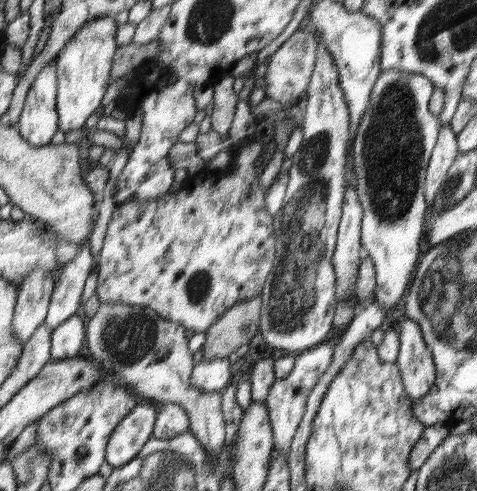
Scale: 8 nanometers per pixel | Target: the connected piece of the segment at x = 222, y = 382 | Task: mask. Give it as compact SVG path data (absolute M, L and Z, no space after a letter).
M228 358L202 360L191 372L192 388L204 392L224 392L236 377L230 374Z

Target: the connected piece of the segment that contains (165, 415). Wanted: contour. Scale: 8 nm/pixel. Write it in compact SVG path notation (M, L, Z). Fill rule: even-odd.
M164 402L157 413L153 436L170 440L191 428L189 416L184 407L173 402Z

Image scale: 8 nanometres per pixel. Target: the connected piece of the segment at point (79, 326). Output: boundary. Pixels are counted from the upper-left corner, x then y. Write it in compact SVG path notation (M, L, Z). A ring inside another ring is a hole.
M81 313L72 315L51 332L51 358L54 361L76 357L84 346L86 319Z

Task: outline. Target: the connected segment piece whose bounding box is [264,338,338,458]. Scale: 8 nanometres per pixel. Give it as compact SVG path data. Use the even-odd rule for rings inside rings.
M332 338L330 341L324 340L315 347L297 353L294 368L284 378L276 380L272 384L272 388L264 400L268 411L268 420L272 425L274 446L279 453L286 455L287 458L293 436L306 410L310 391L314 390L314 386L317 386L322 374L331 365L336 344L338 344L338 338Z

